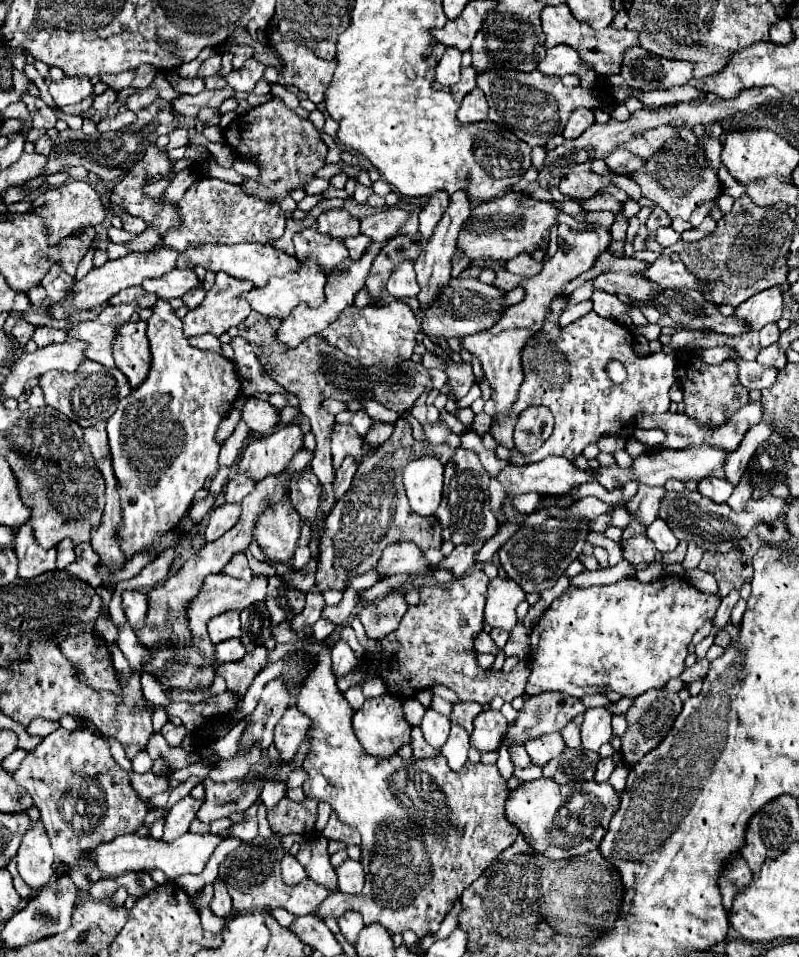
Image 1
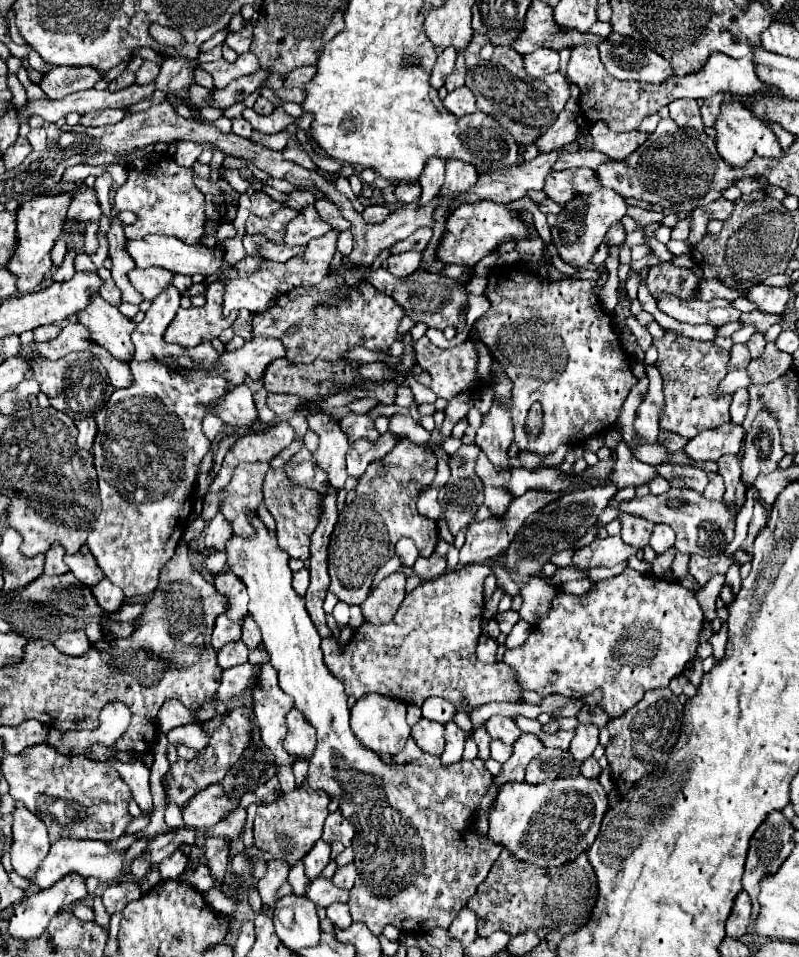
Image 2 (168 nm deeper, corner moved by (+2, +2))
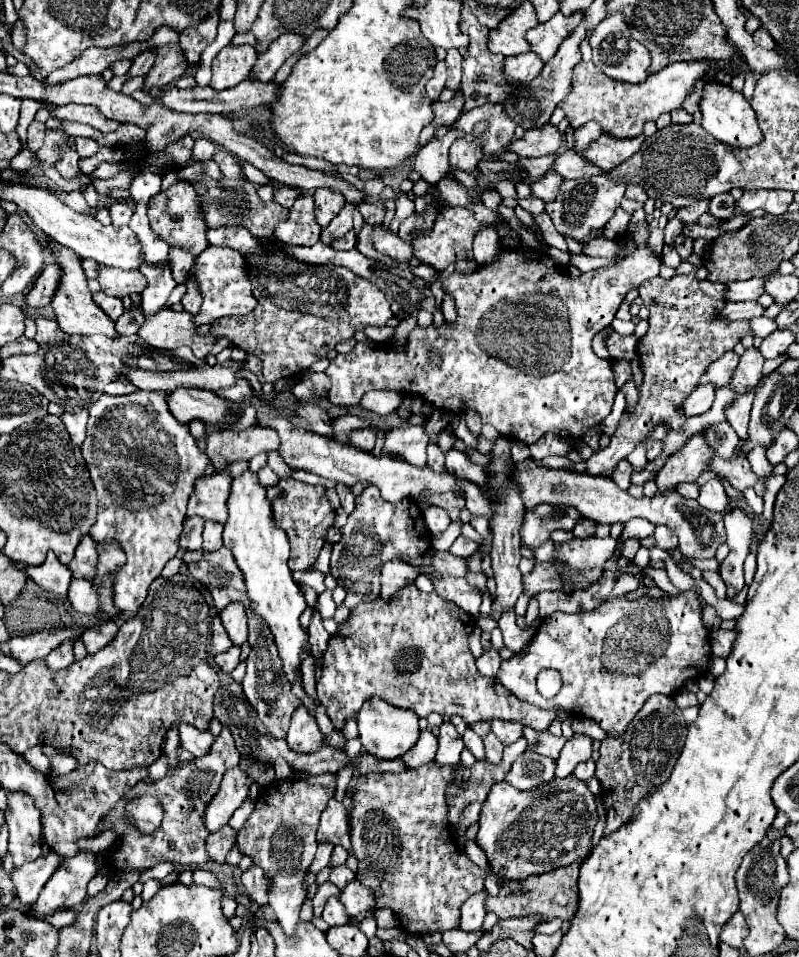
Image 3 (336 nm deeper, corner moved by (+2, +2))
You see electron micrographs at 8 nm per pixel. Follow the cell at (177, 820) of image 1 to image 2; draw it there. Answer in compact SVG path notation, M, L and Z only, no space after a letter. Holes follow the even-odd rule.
M211 785L197 793L187 807L183 807L183 821L189 827L209 829L227 817L237 805L239 799L227 797L221 785Z

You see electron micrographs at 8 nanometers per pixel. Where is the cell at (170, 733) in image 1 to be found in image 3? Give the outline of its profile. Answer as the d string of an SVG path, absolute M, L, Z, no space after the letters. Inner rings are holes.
M189 723L179 725L179 743L183 749L191 751L195 757L201 757L209 751L213 743L213 735L209 731L199 731L197 727L191 727Z

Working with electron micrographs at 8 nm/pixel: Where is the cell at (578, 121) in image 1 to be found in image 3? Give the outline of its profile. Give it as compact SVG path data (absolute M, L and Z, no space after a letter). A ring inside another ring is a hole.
M555 125L529 129L525 135L511 143L509 151L515 151L519 157L543 157L555 153L563 143L563 135Z

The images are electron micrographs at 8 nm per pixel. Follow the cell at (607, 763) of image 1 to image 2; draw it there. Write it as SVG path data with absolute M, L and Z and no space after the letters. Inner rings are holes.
M593 757L585 759L579 769L581 769L581 775L583 777L591 777L591 779L597 779L599 777L599 763Z

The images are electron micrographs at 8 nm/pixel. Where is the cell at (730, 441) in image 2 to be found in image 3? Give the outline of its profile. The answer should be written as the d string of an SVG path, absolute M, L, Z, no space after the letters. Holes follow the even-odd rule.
M693 435L677 453L667 459L663 469L657 473L655 479L659 491L675 489L675 485L681 481L697 481L715 455L717 451L709 447L703 435Z

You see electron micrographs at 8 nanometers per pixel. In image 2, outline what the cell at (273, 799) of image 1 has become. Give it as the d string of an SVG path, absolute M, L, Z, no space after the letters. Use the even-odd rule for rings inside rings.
M271 663L259 665L259 681L251 689L255 717L261 725L263 743L275 755L277 767L291 765L293 757L283 749L283 735L287 735L287 721L285 715L291 711L293 703L291 697L279 687L277 671Z

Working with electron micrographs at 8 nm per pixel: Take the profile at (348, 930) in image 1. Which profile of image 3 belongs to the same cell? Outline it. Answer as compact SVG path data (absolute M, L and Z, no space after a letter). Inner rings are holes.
M329 897L329 899L327 899L321 917L323 917L329 925L345 925L345 923L349 923L347 911L345 911L345 907L339 903L337 897Z

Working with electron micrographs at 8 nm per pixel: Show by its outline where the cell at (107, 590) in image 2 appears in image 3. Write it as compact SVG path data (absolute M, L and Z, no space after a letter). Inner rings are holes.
M71 579L69 601L79 613L97 613L99 611L99 593L87 579Z

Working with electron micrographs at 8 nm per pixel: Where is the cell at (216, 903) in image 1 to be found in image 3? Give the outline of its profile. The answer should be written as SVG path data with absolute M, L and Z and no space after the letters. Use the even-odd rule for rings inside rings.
M225 825L221 827L217 833L209 833L207 837L207 853L209 853L209 859L223 865L225 859L227 859L227 853L231 851L233 843L235 843L235 831Z

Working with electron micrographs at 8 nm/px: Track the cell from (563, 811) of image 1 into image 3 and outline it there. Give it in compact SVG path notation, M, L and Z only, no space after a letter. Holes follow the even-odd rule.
M575 775L551 779L551 783L543 783L529 791L519 791L501 781L491 787L483 803L477 843L487 853L487 859L499 877L525 879L527 875L549 873L585 859L591 849L595 823L595 797L587 783L575 779Z

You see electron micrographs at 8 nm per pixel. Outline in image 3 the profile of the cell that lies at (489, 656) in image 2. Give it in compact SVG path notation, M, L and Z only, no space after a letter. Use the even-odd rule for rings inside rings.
M489 647L487 651L483 651L483 655L477 659L477 669L481 675L485 677L495 677L501 665L501 657L495 651L495 647Z

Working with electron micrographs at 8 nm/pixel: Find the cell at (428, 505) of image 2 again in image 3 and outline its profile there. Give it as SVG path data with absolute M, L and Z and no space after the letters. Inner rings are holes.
M437 505L427 507L427 509L423 511L423 519L425 519L427 529L429 529L433 535L435 535L435 533L443 533L443 531L449 527L449 523L451 523L447 511L445 511L443 507L437 507Z

